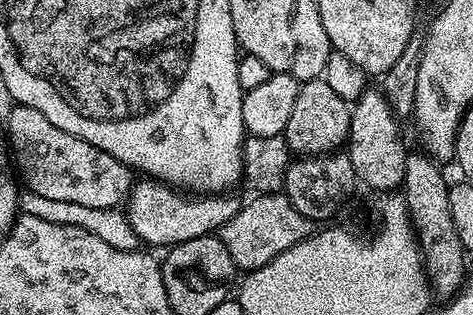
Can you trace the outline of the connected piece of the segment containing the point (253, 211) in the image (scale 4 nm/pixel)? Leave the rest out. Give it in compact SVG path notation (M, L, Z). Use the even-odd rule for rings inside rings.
M284 192L255 194L254 199L239 211L217 232L217 237L228 248L237 270L247 273L270 263L281 251L302 242L314 231L314 223L306 218L287 198Z

